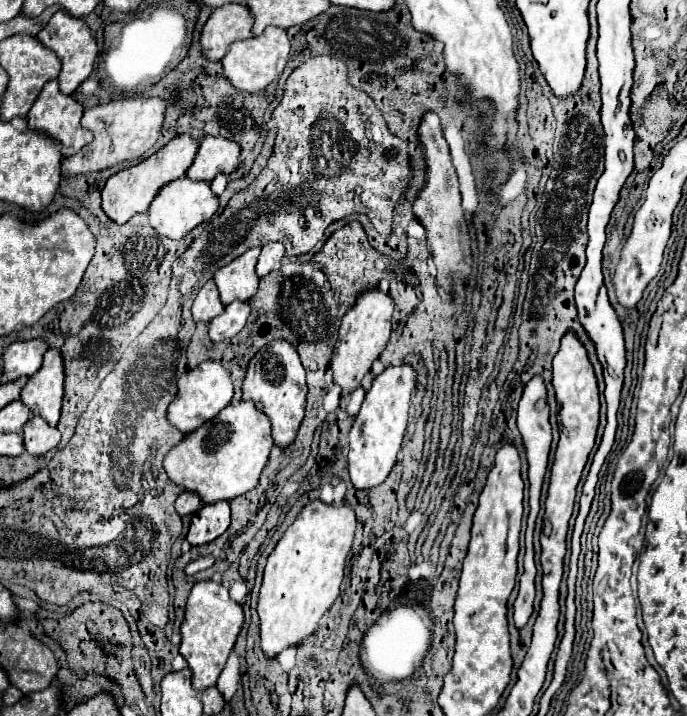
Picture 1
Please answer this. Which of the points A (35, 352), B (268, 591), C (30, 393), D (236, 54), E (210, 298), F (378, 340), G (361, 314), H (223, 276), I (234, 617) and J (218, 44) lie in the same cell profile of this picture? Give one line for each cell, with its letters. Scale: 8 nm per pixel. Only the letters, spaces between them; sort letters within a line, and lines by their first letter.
A
B
C
D
E
F G
H
I
J

